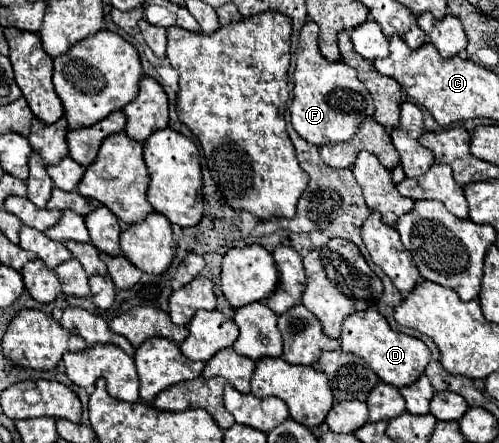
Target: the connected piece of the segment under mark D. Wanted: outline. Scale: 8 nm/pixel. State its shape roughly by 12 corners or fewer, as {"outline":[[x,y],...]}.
{"outline":[[372,308],[344,320],[344,352],[396,388],[430,362],[422,340]]}

